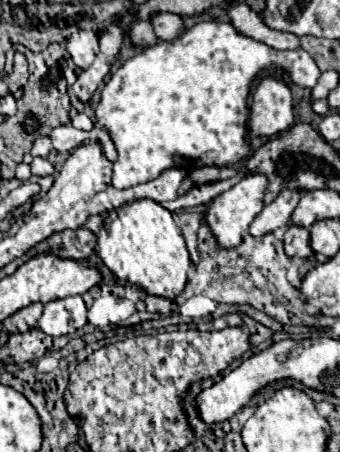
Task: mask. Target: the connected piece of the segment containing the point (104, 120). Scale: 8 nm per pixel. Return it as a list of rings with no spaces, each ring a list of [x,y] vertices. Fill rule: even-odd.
[[[200,22],[186,30],[176,42],[158,42],[126,60],[106,80],[96,106],[96,124],[106,128],[118,150],[118,162],[112,172],[114,188],[124,190],[154,180],[168,168],[190,172],[202,166],[234,166],[244,160],[250,154],[250,144],[246,140],[250,84],[258,72],[268,70],[270,66],[286,70],[290,80],[302,88],[314,88],[320,78],[320,68],[308,52],[300,48],[284,52],[274,50],[236,32],[236,28],[226,22]]]

